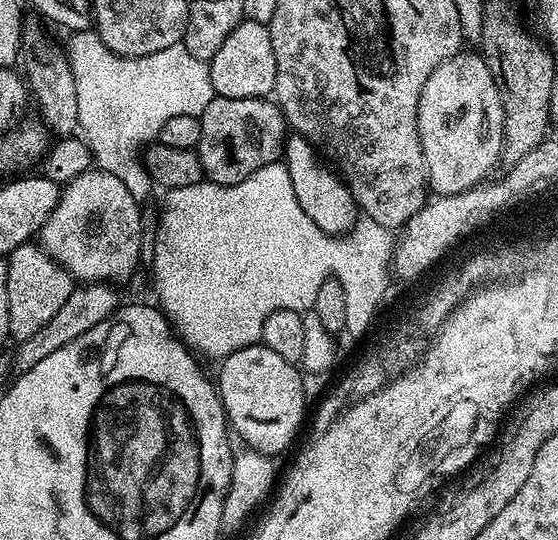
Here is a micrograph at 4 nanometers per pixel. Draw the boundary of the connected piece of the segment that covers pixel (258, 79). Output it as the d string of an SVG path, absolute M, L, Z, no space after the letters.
M243 18L220 45L208 62L215 96L224 98L266 98L276 82L276 54L272 54L272 38L267 25Z

